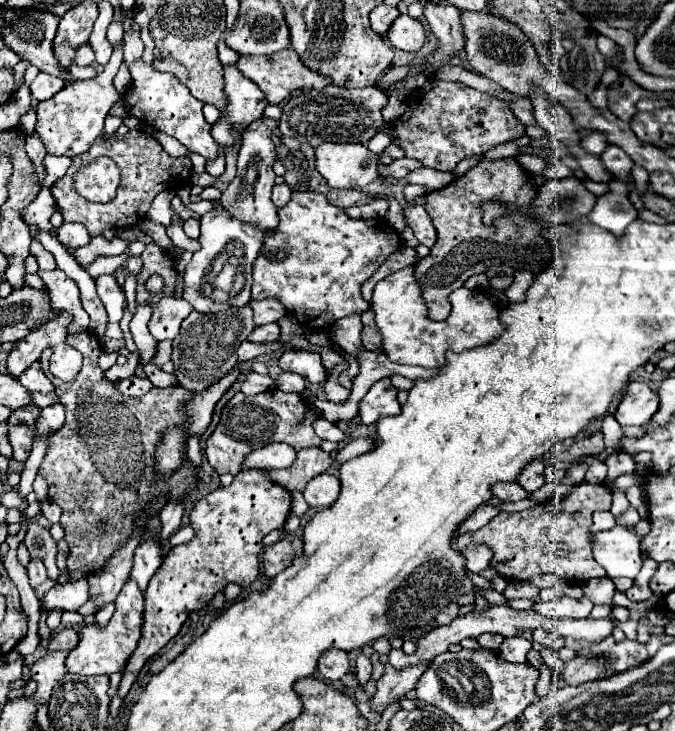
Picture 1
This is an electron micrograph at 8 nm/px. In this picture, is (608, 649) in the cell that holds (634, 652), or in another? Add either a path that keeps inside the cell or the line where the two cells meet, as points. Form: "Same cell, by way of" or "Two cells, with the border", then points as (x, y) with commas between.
Same cell, by way of (630, 648)

